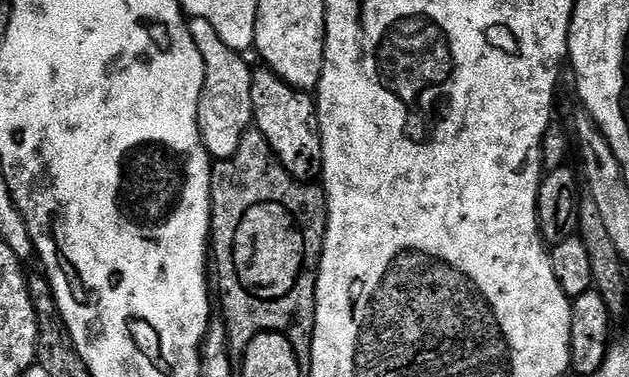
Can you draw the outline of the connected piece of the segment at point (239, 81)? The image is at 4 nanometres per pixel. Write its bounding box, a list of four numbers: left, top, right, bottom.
[189,19,253,160]

